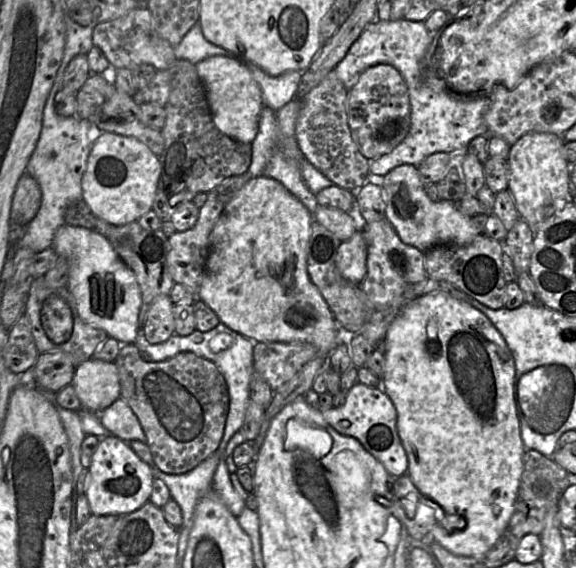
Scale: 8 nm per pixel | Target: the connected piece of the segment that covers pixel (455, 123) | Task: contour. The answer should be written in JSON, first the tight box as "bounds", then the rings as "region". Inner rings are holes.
{"bounds":[333,18,490,176],"region":[[[404,18],[392,21],[375,19],[375,21],[366,25],[359,37],[352,43],[345,56],[333,68],[339,80],[349,90],[357,82],[359,75],[368,67],[379,63],[390,64],[400,72],[408,87],[411,106],[410,130],[404,140],[391,152],[369,160],[371,174],[385,176],[392,169],[403,164],[411,164],[418,167],[426,157],[438,152],[455,155],[456,159],[460,158],[466,153],[466,147],[472,139],[488,134],[484,114],[490,104],[489,97],[463,101],[458,99],[455,93],[451,92],[440,77],[427,76],[425,74],[424,56],[433,37],[434,34],[426,29],[422,21],[409,21]]]}

